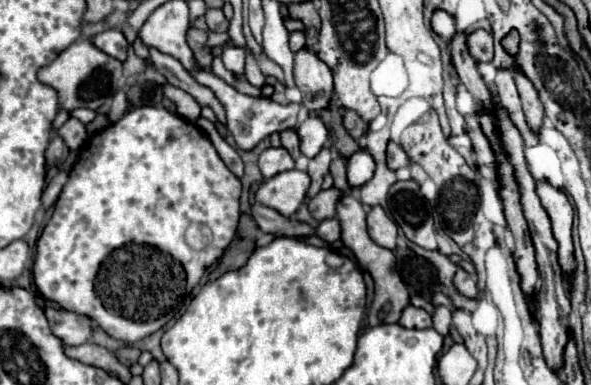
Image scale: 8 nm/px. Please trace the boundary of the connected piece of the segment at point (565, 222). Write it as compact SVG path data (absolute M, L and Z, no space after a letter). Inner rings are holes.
M537 182L537 194L541 198L543 208L547 210L553 234L559 242L559 262L563 264L563 270L567 276L571 276L575 268L573 258L573 240L571 240L571 224L573 224L573 206L565 192L559 188L553 188L549 182Z

